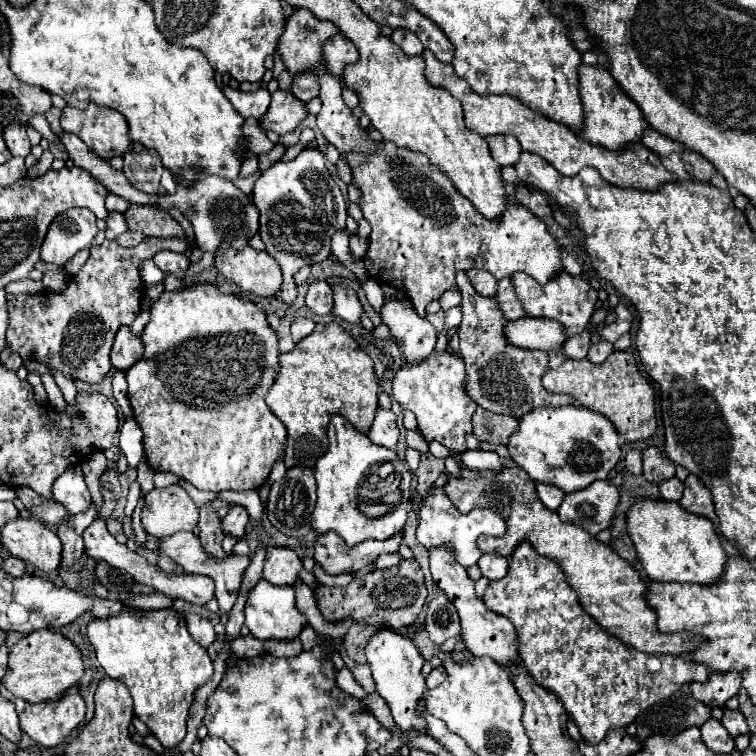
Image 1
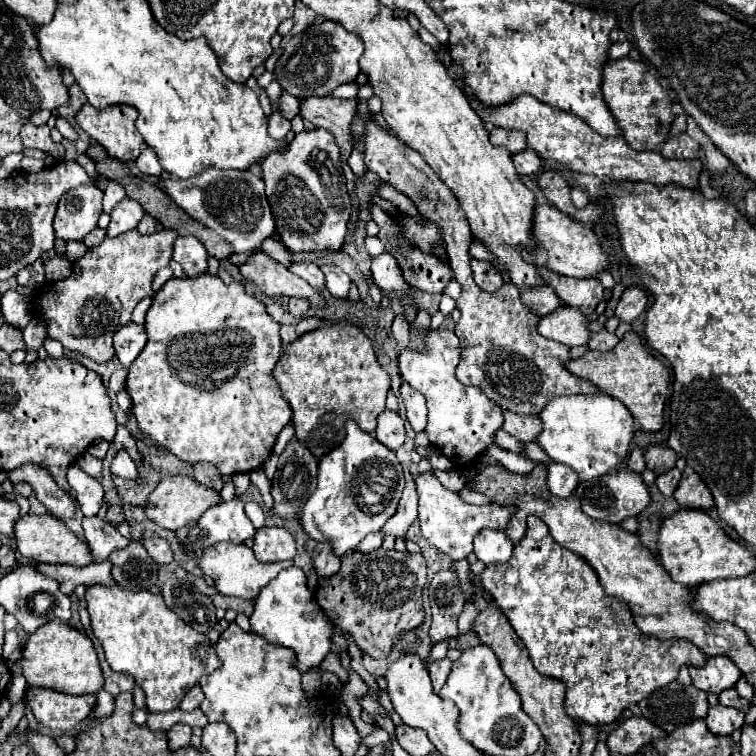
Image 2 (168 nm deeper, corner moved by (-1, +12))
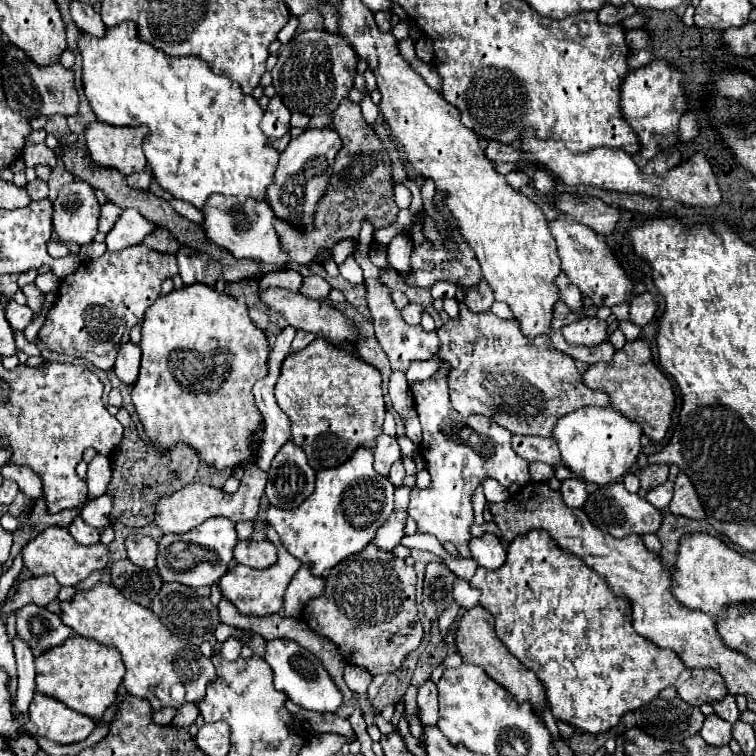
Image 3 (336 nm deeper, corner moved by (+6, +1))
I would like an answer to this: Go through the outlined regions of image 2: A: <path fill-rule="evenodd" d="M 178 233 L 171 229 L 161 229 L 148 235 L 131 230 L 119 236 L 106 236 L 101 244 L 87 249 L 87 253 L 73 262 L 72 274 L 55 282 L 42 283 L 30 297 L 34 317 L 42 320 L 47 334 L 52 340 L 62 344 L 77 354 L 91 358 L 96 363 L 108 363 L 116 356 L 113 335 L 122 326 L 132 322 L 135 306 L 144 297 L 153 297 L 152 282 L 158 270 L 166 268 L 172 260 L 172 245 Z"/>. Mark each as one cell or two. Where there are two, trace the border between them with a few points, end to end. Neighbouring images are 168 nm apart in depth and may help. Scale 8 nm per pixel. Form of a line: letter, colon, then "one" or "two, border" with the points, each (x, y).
A: one

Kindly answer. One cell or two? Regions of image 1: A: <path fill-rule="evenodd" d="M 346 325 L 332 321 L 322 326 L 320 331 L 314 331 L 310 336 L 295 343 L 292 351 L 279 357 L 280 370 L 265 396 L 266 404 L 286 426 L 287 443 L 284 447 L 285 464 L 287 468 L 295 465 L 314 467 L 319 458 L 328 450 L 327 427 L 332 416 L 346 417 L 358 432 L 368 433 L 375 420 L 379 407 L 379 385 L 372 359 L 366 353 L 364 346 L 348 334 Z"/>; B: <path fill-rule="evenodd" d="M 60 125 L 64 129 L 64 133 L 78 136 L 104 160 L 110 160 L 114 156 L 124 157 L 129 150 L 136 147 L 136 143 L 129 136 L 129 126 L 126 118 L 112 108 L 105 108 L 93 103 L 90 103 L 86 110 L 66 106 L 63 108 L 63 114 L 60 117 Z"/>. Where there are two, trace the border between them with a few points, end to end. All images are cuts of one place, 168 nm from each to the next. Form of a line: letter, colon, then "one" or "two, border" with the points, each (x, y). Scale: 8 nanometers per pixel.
A: one
B: one

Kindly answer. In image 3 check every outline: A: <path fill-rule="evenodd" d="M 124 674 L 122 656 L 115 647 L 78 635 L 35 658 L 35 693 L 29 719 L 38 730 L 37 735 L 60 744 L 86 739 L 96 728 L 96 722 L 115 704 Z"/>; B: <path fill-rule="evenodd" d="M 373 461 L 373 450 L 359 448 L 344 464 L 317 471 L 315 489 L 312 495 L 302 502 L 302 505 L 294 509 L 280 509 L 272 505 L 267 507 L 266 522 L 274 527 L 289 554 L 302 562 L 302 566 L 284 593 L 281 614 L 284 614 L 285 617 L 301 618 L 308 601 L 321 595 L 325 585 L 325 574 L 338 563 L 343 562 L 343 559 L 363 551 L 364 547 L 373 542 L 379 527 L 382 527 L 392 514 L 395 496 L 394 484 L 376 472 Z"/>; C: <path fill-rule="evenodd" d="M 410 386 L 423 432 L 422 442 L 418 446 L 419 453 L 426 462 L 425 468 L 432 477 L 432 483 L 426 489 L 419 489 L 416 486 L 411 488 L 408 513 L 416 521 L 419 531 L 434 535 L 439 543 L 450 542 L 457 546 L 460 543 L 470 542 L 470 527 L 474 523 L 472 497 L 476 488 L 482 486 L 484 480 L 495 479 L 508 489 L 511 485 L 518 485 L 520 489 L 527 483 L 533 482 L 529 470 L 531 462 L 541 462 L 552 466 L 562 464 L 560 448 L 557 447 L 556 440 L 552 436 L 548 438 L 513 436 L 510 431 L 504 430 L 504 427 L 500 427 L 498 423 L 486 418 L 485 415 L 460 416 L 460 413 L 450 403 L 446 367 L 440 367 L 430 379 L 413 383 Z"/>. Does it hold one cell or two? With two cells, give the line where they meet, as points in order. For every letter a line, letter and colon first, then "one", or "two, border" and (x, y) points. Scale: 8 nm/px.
A: two, border (35, 692), (49, 694), (69, 708), (91, 717), (95, 722)
B: two, border (302, 564), (305, 564), (315, 576), (324, 578)
C: two, border (513, 436), (510, 439), (511, 447), (529, 463)

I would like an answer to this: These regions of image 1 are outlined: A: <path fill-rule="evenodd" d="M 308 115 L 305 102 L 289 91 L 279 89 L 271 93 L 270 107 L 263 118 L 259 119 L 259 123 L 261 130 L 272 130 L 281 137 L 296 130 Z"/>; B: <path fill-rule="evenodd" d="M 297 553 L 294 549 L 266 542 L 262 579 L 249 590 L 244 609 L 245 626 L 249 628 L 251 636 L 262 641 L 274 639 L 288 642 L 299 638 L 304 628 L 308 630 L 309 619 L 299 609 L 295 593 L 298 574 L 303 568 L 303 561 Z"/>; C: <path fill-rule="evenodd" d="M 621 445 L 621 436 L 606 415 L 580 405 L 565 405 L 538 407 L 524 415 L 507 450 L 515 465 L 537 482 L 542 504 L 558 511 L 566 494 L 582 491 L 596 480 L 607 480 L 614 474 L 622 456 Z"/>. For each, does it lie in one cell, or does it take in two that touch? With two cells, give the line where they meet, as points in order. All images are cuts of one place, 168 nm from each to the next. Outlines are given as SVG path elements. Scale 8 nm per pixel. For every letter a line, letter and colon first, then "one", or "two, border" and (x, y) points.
A: one
B: two, border (262, 579), (276, 585), (294, 585)
C: two, border (537, 483), (539, 481), (552, 483), (565, 494)

